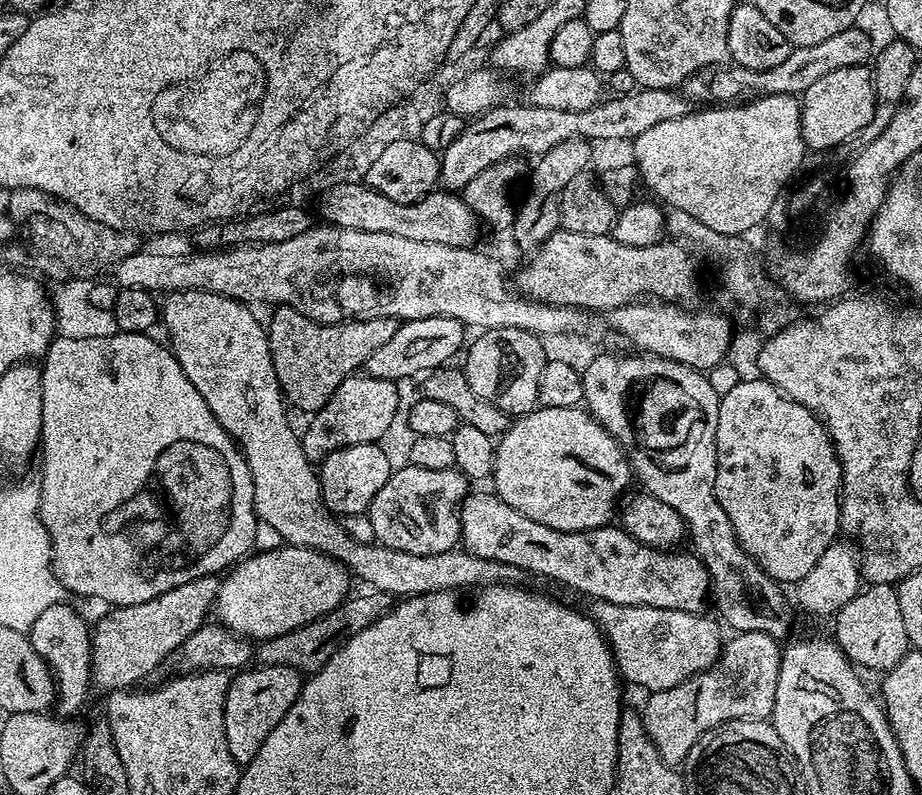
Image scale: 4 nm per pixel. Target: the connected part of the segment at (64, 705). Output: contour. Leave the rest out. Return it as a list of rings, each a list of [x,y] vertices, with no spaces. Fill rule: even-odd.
[[[61,602],[42,610],[38,614],[34,626],[27,633],[28,641],[42,654],[42,658],[52,670],[56,678],[56,703],[55,711],[61,717],[72,718],[76,711],[84,704],[90,689],[90,677],[92,675],[92,634],[90,624],[80,617],[76,608],[71,608],[68,602]]]

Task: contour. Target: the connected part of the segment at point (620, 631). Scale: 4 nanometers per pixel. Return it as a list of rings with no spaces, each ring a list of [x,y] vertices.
[[[597,600],[591,605],[590,615],[608,641],[612,649],[612,659],[616,661],[616,670],[625,681],[648,688],[649,693],[665,692],[678,686],[691,676],[704,672],[720,657],[722,639],[716,629],[717,621],[708,614],[687,612],[686,610],[662,610],[654,606],[626,606],[605,600]]]

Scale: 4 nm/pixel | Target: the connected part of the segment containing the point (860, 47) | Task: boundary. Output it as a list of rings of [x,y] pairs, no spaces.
[[[853,26],[842,30],[842,34],[825,38],[823,42],[818,42],[818,46],[793,47],[792,53],[770,70],[746,70],[735,66],[703,68],[684,80],[682,92],[691,101],[710,106],[720,106],[751,96],[799,97],[810,90],[810,86],[818,82],[818,78],[830,74],[830,70],[842,70],[842,66],[867,65],[873,52],[871,38],[860,26]]]

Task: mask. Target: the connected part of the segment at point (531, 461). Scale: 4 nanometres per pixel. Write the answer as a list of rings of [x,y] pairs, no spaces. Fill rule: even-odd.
[[[537,407],[524,416],[515,417],[494,447],[496,457],[490,484],[495,495],[506,502],[506,506],[514,506],[518,514],[526,514],[526,518],[542,522],[542,526],[550,526],[550,530],[581,532],[611,525],[618,512],[618,501],[629,491],[628,483],[634,480],[632,465],[620,443],[583,407]]]

